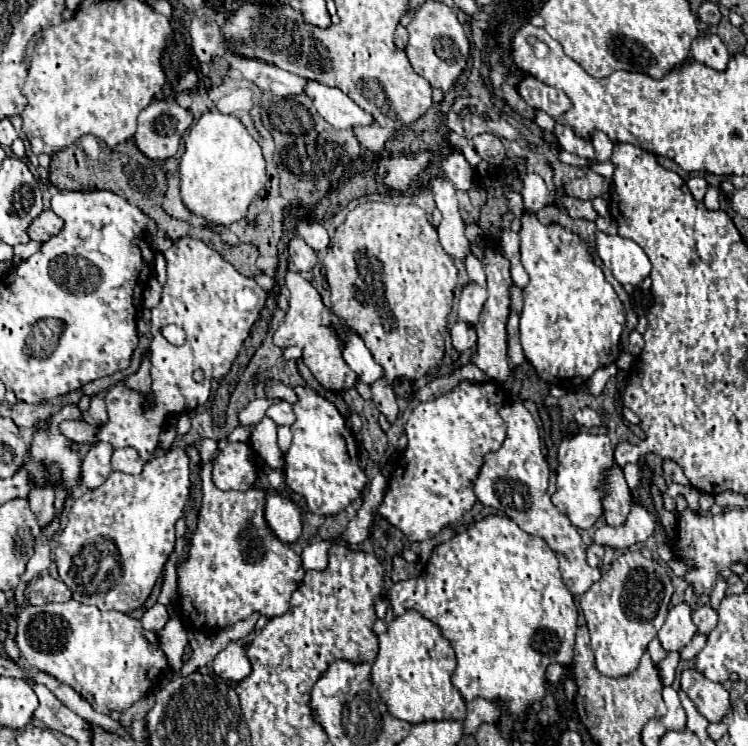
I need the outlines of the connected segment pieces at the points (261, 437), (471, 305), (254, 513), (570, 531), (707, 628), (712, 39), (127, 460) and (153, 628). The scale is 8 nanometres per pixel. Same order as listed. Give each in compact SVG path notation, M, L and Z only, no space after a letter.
M264 418L254 428L254 432L250 436L252 450L258 456L262 456L270 468L282 468L284 466L284 454L278 450L278 444L276 444L276 430L278 430L278 426L274 424L274 420Z
M470 282L462 288L460 300L458 300L458 318L468 324L478 322L478 314L486 302L486 288L478 286L476 282Z
M208 464L202 468L202 508L198 514L198 528L192 536L188 560L178 568L178 590L180 590L180 612L186 629L216 632L232 626L238 620L248 618L254 612L260 612L268 618L282 616L290 608L290 596L296 590L296 584L304 578L304 570L300 564L300 556L294 554L286 544L282 544L268 528L264 520L264 500L266 494L258 488L250 488L246 492L236 490L218 490L212 484L212 472L208 472Z
M512 402L512 404L504 406L500 410L500 414L508 426L506 440L500 446L500 450L496 450L484 458L480 476L474 482L476 498L484 506L496 508L498 512L506 514L524 532L528 532L532 536L540 536L554 550L554 554L560 562L560 572L562 572L564 584L568 586L568 590L574 596L582 596L600 578L600 570L588 566L586 546L582 544L582 538L580 538L576 526L572 526L570 520L562 512L558 512L556 506L550 502L550 496L548 496L550 468L548 468L546 458L542 456L538 426L522 402Z
M706 604L706 606L700 606L700 608L696 608L696 610L694 610L692 620L694 620L696 628L698 628L698 634L708 636L708 634L716 628L718 614L716 614L716 610L712 610L712 608L710 608L710 604Z
M700 34L692 44L692 56L694 60L716 70L726 70L730 58L726 46L716 34Z
M120 448L112 454L112 470L126 472L126 474L140 474L144 462L140 460L134 448Z
M156 602L152 608L148 608L142 616L142 626L150 632L160 632L166 626L166 620L170 620L170 614L164 604Z

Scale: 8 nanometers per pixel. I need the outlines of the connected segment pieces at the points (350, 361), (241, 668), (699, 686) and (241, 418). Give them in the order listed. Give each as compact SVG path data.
M340 328L338 334L344 338L344 348L342 348L342 356L344 362L358 374L358 378L364 384L372 384L382 376L382 368L374 362L370 350L364 346L362 338L358 334L348 332L346 328Z
M230 642L216 658L212 664L214 672L230 682L240 682L244 680L250 672L252 672L252 664L246 656L246 648L244 644L238 642Z
M684 670L680 684L708 722L720 722L730 710L730 696L722 684L706 680L698 670Z
M256 398L256 400L250 400L238 414L238 422L240 426L254 426L258 424L258 420L262 420L262 416L266 414L268 406L272 406L274 402L278 400L268 400L268 398Z

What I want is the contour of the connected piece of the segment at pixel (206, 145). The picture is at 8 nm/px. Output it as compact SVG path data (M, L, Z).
M208 110L184 134L184 148L178 172L182 180L182 202L186 208L208 222L224 226L246 218L250 202L266 182L262 150L248 134L246 126L236 116Z

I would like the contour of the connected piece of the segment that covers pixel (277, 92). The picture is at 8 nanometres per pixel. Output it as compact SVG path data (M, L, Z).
M224 52L224 58L230 62L230 66L238 68L246 80L258 84L262 90L270 90L278 98L290 98L290 96L304 94L306 80L296 74L290 74L278 66L264 64L258 60L238 58L230 52Z

